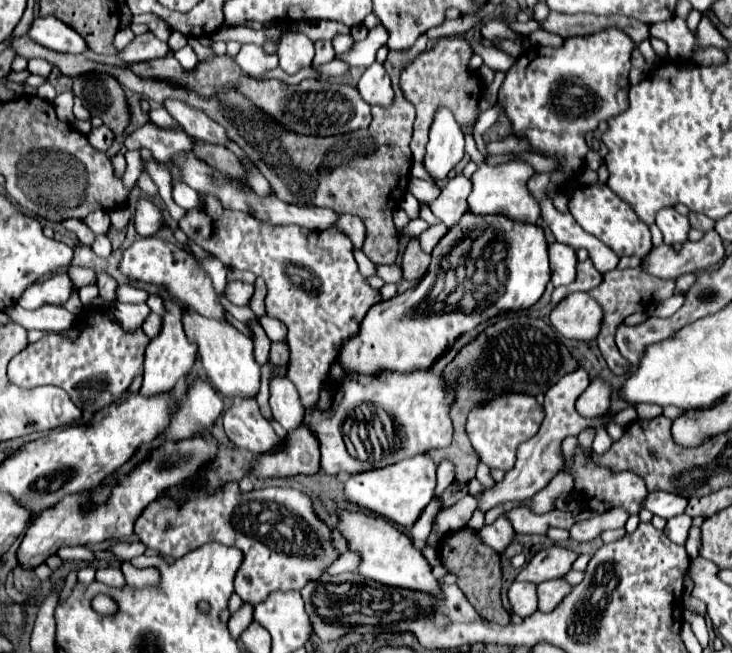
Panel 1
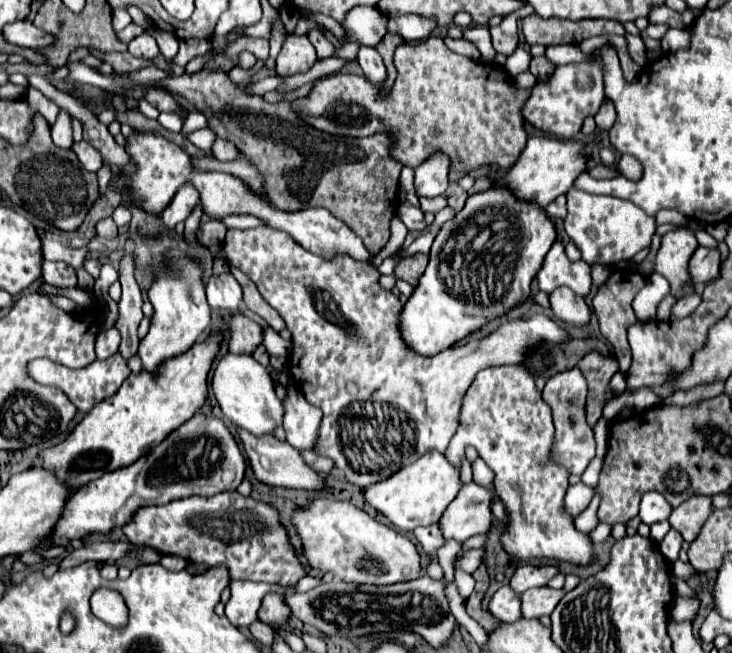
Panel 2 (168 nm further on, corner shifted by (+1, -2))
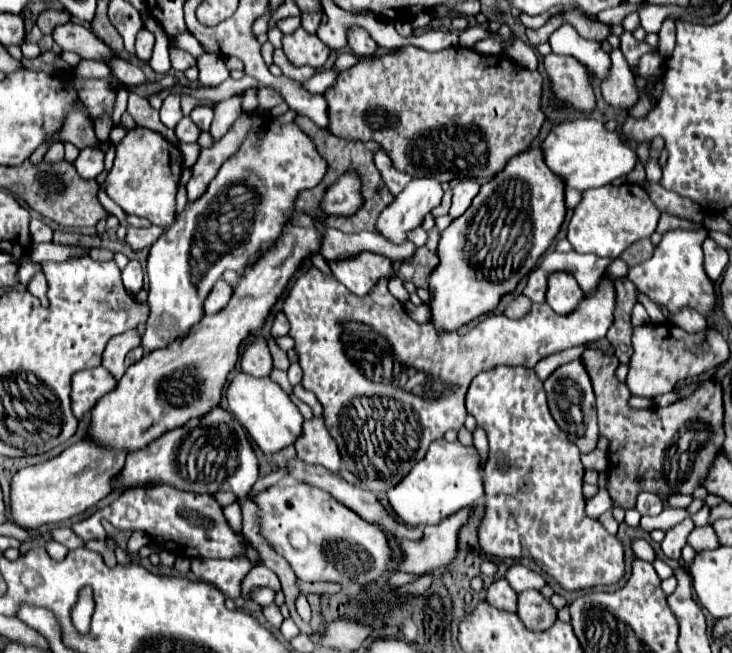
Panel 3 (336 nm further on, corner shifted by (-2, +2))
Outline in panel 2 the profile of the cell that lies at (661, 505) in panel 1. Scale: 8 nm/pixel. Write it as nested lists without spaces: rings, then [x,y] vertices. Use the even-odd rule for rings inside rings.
[[[650,491],[650,493],[646,493],[646,495],[642,497],[640,513],[638,513],[638,515],[640,515],[640,519],[642,519],[644,523],[652,525],[652,523],[656,523],[656,521],[664,521],[664,519],[670,517],[670,513],[672,513],[672,505],[670,505],[660,493]]]

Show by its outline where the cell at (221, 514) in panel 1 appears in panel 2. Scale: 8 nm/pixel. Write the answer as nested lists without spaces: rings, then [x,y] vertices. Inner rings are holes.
[[[222,491],[212,497],[192,495],[166,505],[142,507],[122,531],[134,545],[150,545],[164,555],[184,557],[188,563],[224,563],[234,581],[270,583],[292,591],[308,573],[308,567],[298,559],[290,543],[286,527],[280,523],[278,509],[266,501],[244,497],[238,491]]]

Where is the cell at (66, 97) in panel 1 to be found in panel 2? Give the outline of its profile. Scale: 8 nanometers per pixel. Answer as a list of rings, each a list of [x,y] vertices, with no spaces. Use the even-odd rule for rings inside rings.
[[[60,109],[54,125],[52,125],[52,141],[58,147],[72,147],[72,125],[68,111]]]

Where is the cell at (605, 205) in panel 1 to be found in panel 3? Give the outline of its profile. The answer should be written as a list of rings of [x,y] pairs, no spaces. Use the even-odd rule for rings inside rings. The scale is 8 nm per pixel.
[[[623,183],[619,187],[605,185],[583,191],[583,201],[575,207],[567,239],[577,253],[593,253],[599,257],[619,257],[631,243],[651,237],[659,221],[659,209],[641,185]]]

